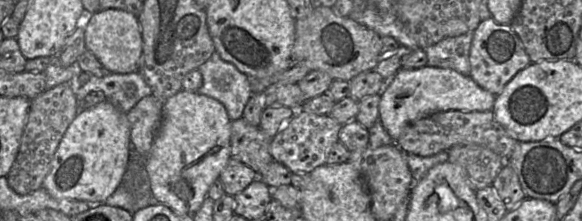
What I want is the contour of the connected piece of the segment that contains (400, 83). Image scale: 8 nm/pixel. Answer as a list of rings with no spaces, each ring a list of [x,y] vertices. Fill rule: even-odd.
[[[430,66],[401,69],[385,83],[380,96],[379,119],[394,141],[397,141],[403,129],[414,121],[448,110],[489,111],[492,110],[496,97],[477,85],[469,75],[462,75],[450,68]]]

